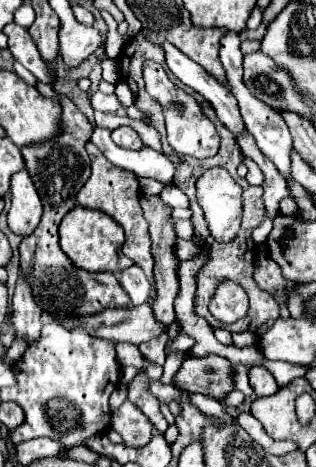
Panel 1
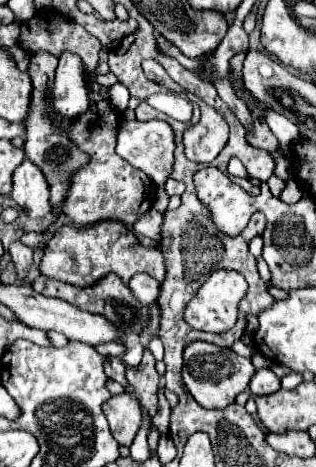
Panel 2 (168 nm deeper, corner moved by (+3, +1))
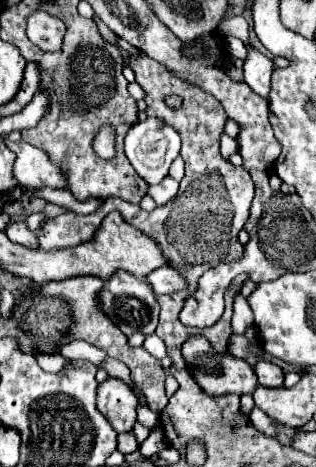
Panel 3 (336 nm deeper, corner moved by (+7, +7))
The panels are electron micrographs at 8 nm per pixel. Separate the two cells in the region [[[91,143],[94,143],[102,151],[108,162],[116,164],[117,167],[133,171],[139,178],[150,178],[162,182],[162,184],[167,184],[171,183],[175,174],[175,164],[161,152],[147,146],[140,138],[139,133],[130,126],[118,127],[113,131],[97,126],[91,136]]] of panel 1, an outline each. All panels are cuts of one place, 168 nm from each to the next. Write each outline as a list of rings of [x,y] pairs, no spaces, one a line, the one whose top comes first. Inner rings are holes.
[[[98,126],[94,128],[91,143],[102,151],[108,162],[133,171],[139,178],[150,178],[167,184],[171,183],[175,174],[175,164],[169,161],[167,156],[147,145],[139,151],[118,147],[112,141],[109,129]]]
[[[130,126],[118,127],[111,131],[111,139],[118,147],[139,151],[146,145],[136,130]]]

